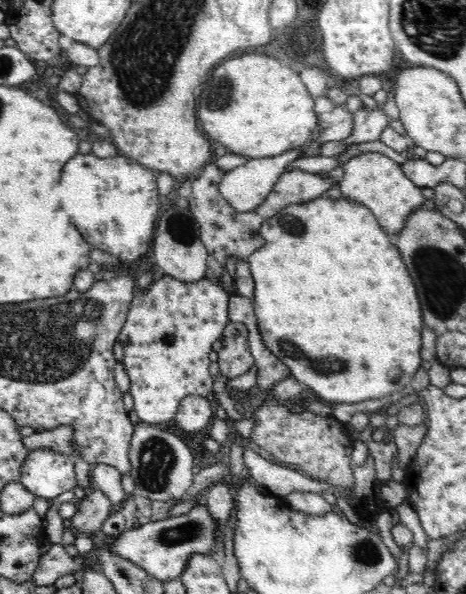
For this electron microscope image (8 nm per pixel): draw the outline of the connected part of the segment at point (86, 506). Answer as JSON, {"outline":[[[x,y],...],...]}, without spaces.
{"outline":[[[92,489],[80,500],[75,512],[71,519],[73,527],[91,537],[102,530],[103,524],[113,512],[113,506],[107,494]]]}

